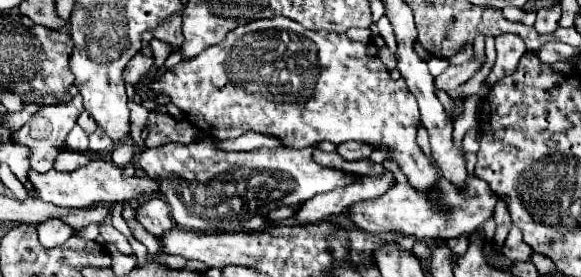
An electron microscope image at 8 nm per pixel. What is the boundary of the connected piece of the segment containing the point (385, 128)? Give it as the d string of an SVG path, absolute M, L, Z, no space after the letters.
M287 17L257 19L227 33L221 45L213 45L197 57L167 69L163 77L149 83L147 89L167 95L197 129L205 135L211 133L215 139L233 139L247 131L257 131L275 135L283 139L287 147L295 149L303 149L325 139L335 145L361 141L375 145L377 149L385 149L387 159L399 165L417 193L431 199L437 191L439 169L417 143L417 129L421 125L417 101L403 79L393 81L389 77L389 71L381 63L377 47L371 41L359 43L339 33L313 33Z

